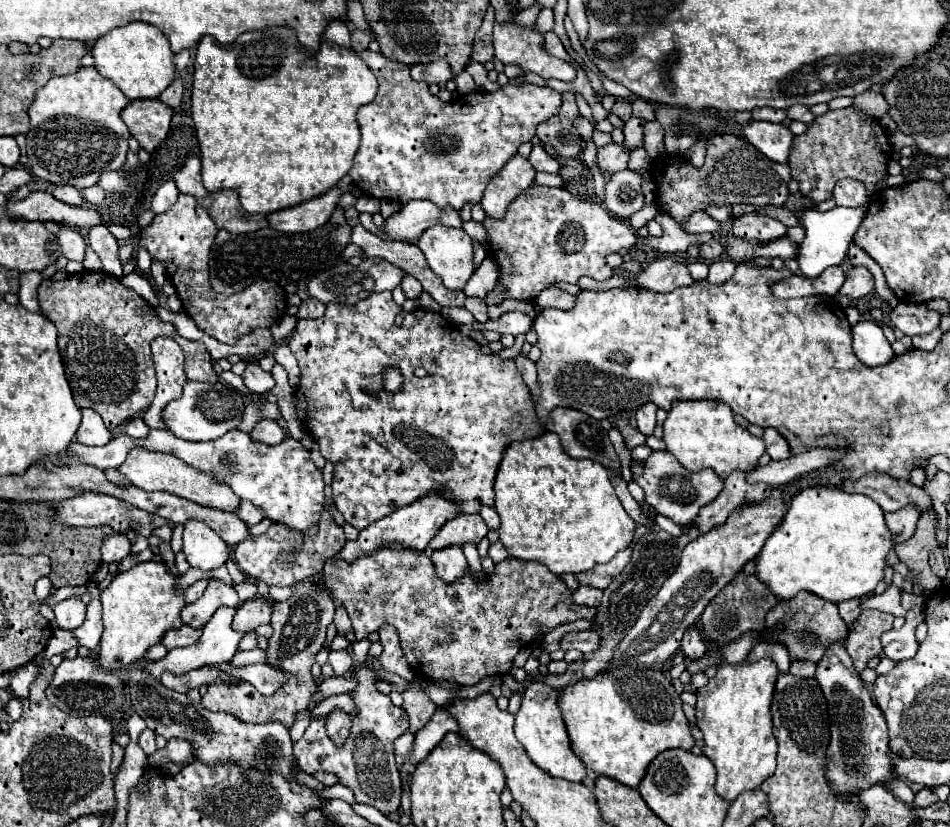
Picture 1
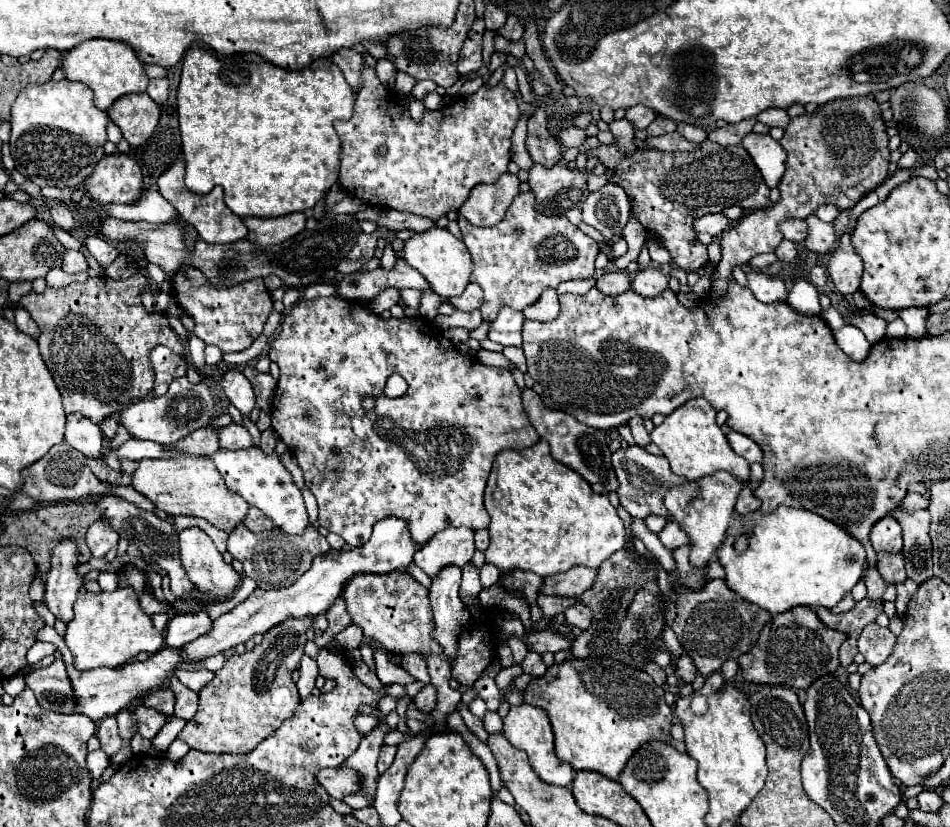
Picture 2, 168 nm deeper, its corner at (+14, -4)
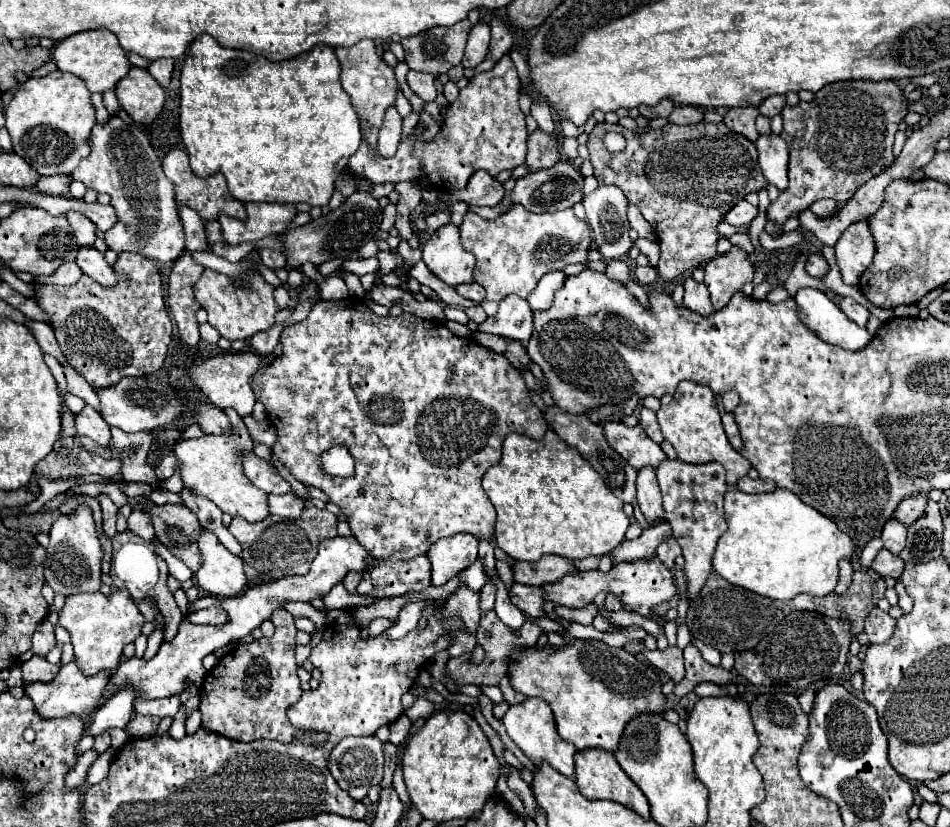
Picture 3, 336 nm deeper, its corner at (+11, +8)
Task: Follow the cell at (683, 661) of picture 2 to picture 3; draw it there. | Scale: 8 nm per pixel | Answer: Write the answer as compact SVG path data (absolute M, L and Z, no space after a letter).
M688 644L684 648L684 660L686 660L686 676L676 684L676 688L674 688L676 696L684 696L684 694L692 692L692 688L698 682L726 684L732 680L732 674L728 670L708 664L694 644Z

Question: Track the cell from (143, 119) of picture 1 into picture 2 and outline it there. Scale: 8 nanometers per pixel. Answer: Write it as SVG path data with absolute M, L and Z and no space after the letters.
M147 92L125 94L113 102L107 116L119 126L123 138L135 148L145 144L157 126L159 104L149 98Z

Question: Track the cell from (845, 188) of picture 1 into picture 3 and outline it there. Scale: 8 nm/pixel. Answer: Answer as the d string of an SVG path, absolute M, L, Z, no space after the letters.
M818 200L818 202L814 202L814 204L810 206L810 210L812 210L816 216L820 216L820 218L826 218L826 216L832 216L832 214L836 214L836 210L838 210L838 204L836 204L834 200Z

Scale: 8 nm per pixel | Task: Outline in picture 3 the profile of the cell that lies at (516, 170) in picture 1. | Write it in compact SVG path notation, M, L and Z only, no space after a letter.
M474 172L464 190L448 192L444 196L444 200L446 202L462 200L470 206L490 206L490 208L494 208L502 200L504 192L506 190L502 186L502 182L498 182L494 176L490 176L488 172Z

